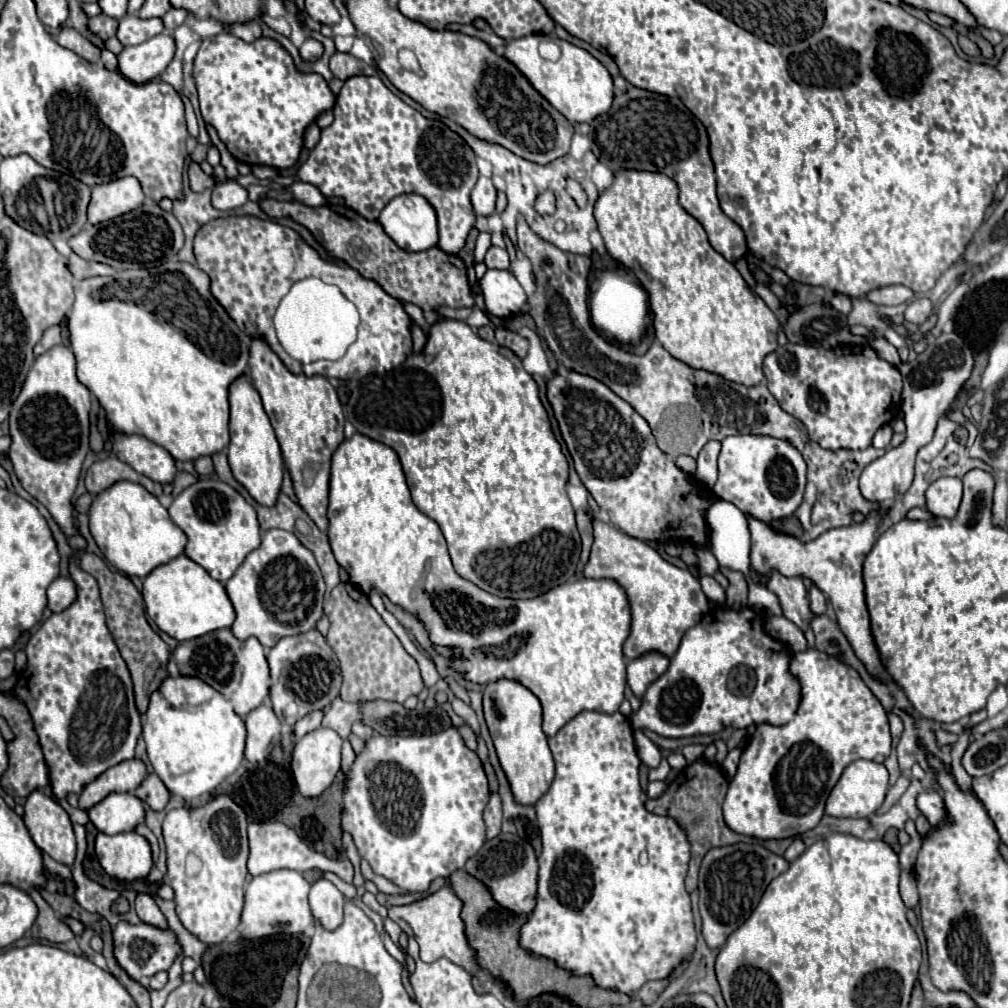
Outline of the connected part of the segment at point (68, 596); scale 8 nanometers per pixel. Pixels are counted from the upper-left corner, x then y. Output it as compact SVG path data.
M70 576L56 578L48 586L48 608L52 612L66 610L74 600L76 600L76 584L74 584L74 580Z

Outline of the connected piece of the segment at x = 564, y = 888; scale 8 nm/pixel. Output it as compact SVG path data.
M580 712L564 728L560 728L556 736L550 738L550 750L556 762L556 776L554 776L554 782L550 784L550 790L542 794L540 800L536 802L536 818L538 818L538 828L542 834L542 846L544 846L540 854L540 870L538 870L538 902L528 922L522 926L520 944L536 956L546 956L554 960L560 968L566 968L568 972L576 976L592 976L596 984L602 984L602 988L618 988L620 992L626 992L632 996L634 992L642 988L642 984L650 980L670 978L672 972L684 960L692 960L694 946L696 946L696 930L694 930L694 920L692 920L690 896L684 888L684 878L686 878L688 862L690 862L690 842L688 842L686 832L674 818L658 816L644 808L646 794L642 792L640 782L638 782L640 758L636 754L632 728L620 712L614 712L614 714Z

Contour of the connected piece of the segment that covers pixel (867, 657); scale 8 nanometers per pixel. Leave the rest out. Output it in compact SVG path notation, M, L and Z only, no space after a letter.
M886 508L872 510L864 522L860 522L860 524L852 522L846 528L828 530L826 534L822 534L816 540L810 540L806 544L802 544L794 536L774 532L768 524L764 524L752 516L748 516L748 520L750 520L750 534L752 534L752 554L750 554L752 570L756 570L758 574L768 574L772 570L778 570L784 576L810 578L830 598L830 604L838 618L838 626L840 626L842 634L848 638L854 654L866 666L868 674L882 680L884 684L890 684L890 680L884 680L880 674L880 670L884 670L884 666L880 662L880 652L872 638L870 614L866 608L864 582L862 582L862 562L866 558L866 552L870 552L870 548L876 542L878 526L884 516L886 516Z

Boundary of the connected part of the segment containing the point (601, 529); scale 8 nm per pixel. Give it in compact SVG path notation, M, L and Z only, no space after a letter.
M594 520L594 544L582 574L586 578L612 578L626 590L632 608L632 632L624 644L624 656L628 660L648 652L670 658L678 650L684 632L708 612L708 598L690 570L670 564L646 542L622 534L600 520Z

